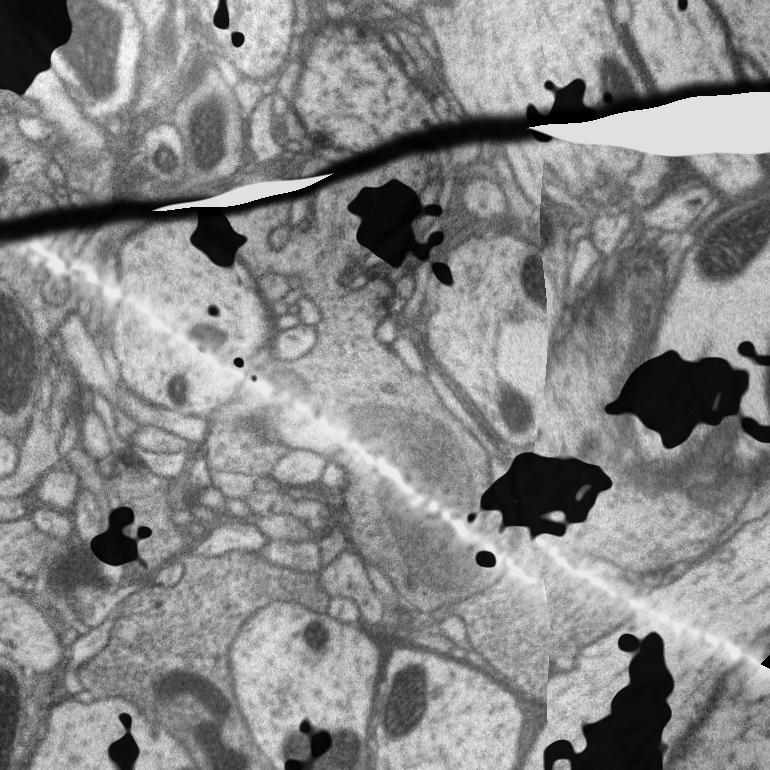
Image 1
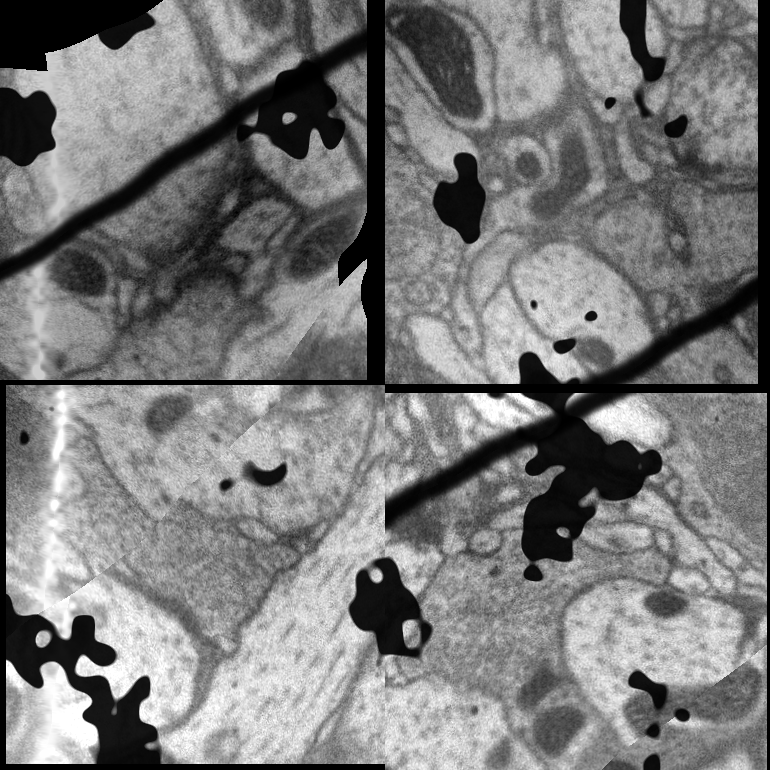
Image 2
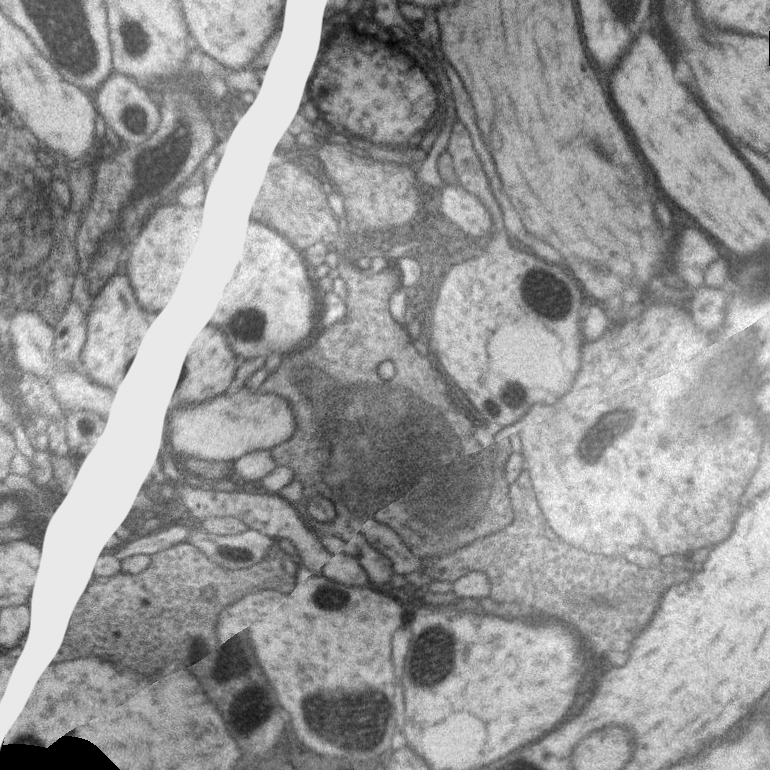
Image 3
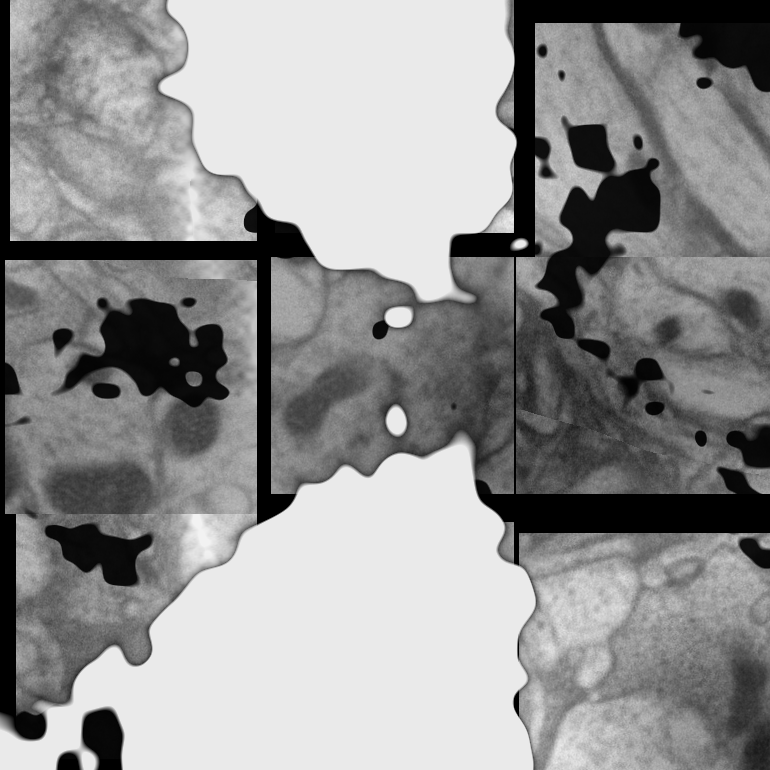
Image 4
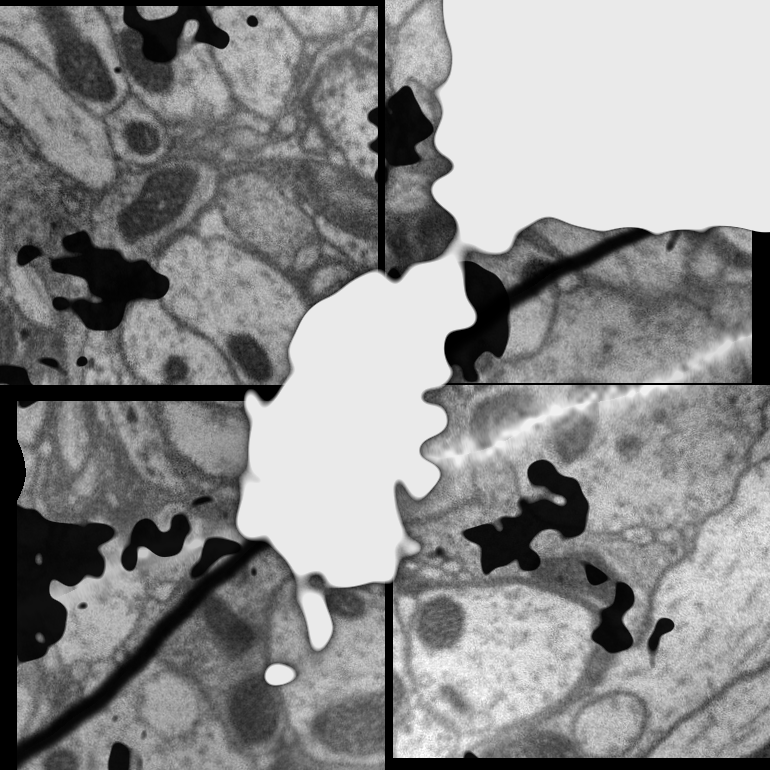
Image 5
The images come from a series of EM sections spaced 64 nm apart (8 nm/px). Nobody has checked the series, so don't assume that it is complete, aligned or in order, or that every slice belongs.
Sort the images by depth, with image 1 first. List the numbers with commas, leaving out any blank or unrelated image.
1, 2, 3, 4, 5

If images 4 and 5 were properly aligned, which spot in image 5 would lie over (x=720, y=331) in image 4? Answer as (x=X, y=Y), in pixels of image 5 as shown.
(x=219, y=374)

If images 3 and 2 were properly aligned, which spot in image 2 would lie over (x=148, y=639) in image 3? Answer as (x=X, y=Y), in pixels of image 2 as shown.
(x=496, y=637)

